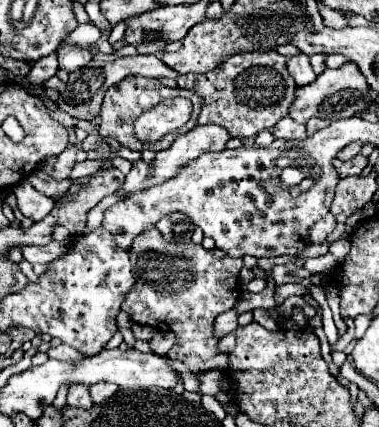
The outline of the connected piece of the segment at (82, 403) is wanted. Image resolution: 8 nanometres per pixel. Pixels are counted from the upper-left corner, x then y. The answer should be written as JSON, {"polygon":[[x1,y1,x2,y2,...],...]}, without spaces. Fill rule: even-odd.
{"polygon":[[69,387,67,405,69,405,69,407,83,407,83,409,91,409,91,407,93,407,93,401,91,401,89,389,87,389,87,387]]}

